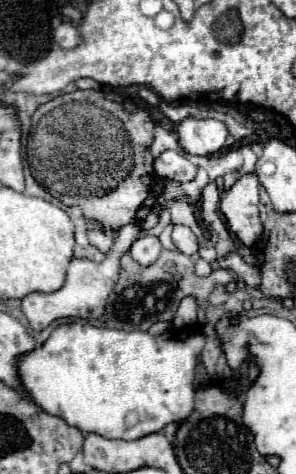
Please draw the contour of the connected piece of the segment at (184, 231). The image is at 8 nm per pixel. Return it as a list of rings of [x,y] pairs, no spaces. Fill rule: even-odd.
[[[175,226],[173,228],[173,242],[175,246],[183,252],[183,254],[195,254],[199,250],[199,244],[197,244],[197,236],[191,228],[187,226]]]

